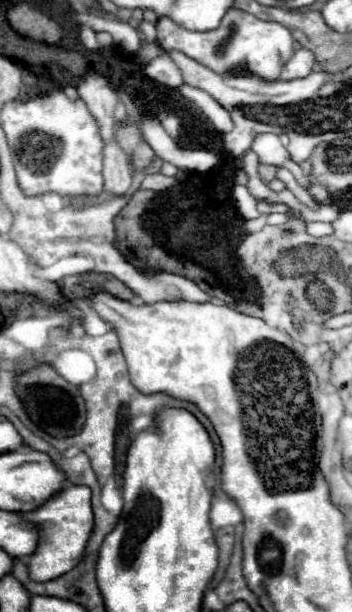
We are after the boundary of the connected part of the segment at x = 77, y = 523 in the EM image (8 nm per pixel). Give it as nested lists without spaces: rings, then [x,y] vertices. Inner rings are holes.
[[[66,485],[38,509],[18,513],[18,515],[22,515],[26,521],[30,521],[38,527],[38,545],[26,563],[32,581],[52,581],[58,575],[64,575],[66,571],[70,571],[82,559],[86,541],[88,541],[92,525],[94,525],[88,487]]]

